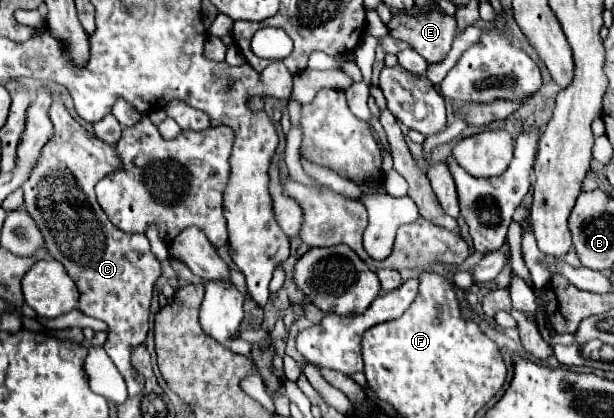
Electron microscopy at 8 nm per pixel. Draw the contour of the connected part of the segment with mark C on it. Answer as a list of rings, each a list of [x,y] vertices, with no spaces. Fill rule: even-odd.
[[[54,96],[48,116],[55,126],[55,136],[43,148],[41,162],[37,162],[25,186],[21,186],[25,192],[25,208],[41,228],[49,254],[65,266],[75,282],[79,290],[77,308],[85,316],[109,324],[109,338],[103,348],[123,374],[129,396],[137,396],[143,390],[143,378],[131,366],[129,354],[131,348],[143,344],[147,338],[153,284],[161,276],[161,264],[151,252],[145,234],[129,234],[115,228],[97,204],[95,184],[105,178],[105,174],[121,170],[115,146],[95,138],[95,146],[89,148],[89,136],[93,134],[71,118],[57,96]]]

